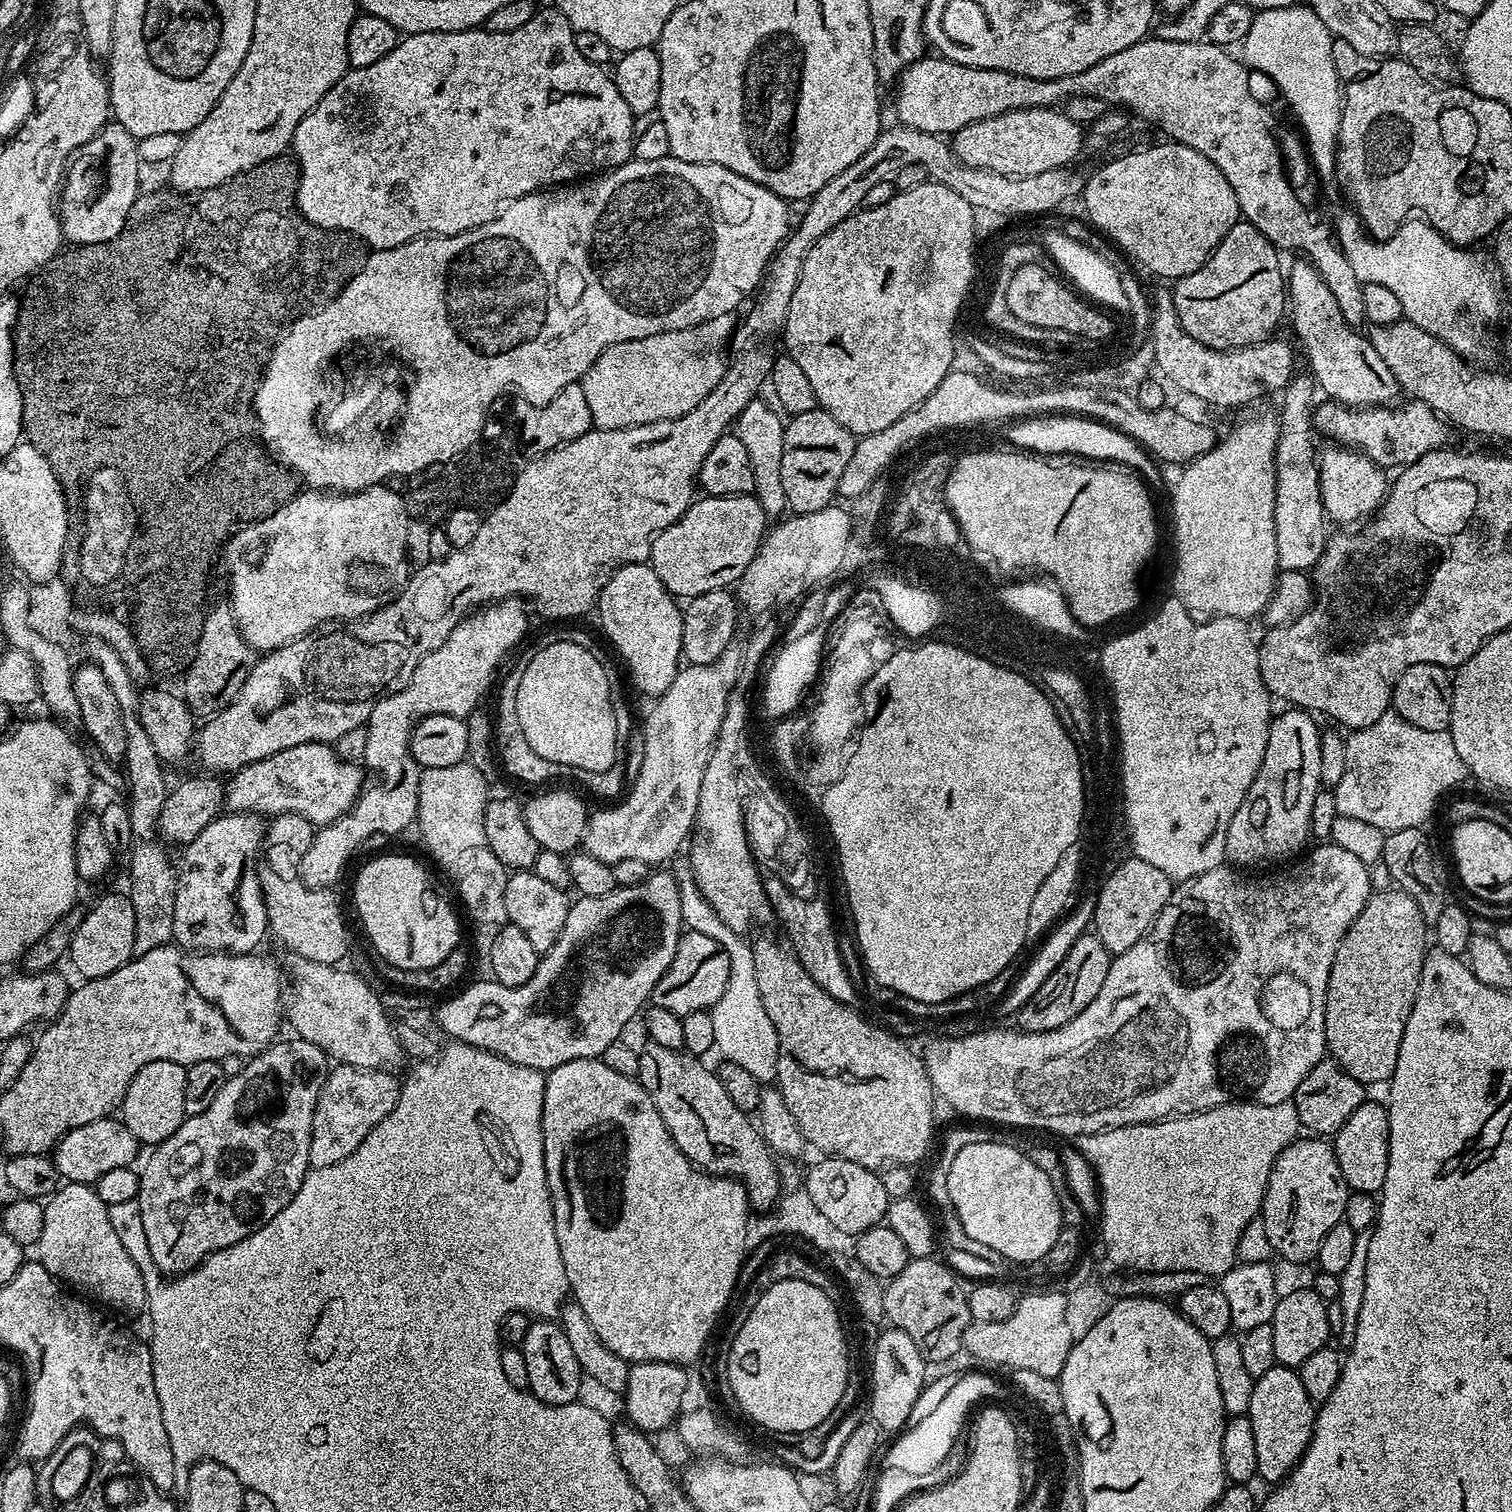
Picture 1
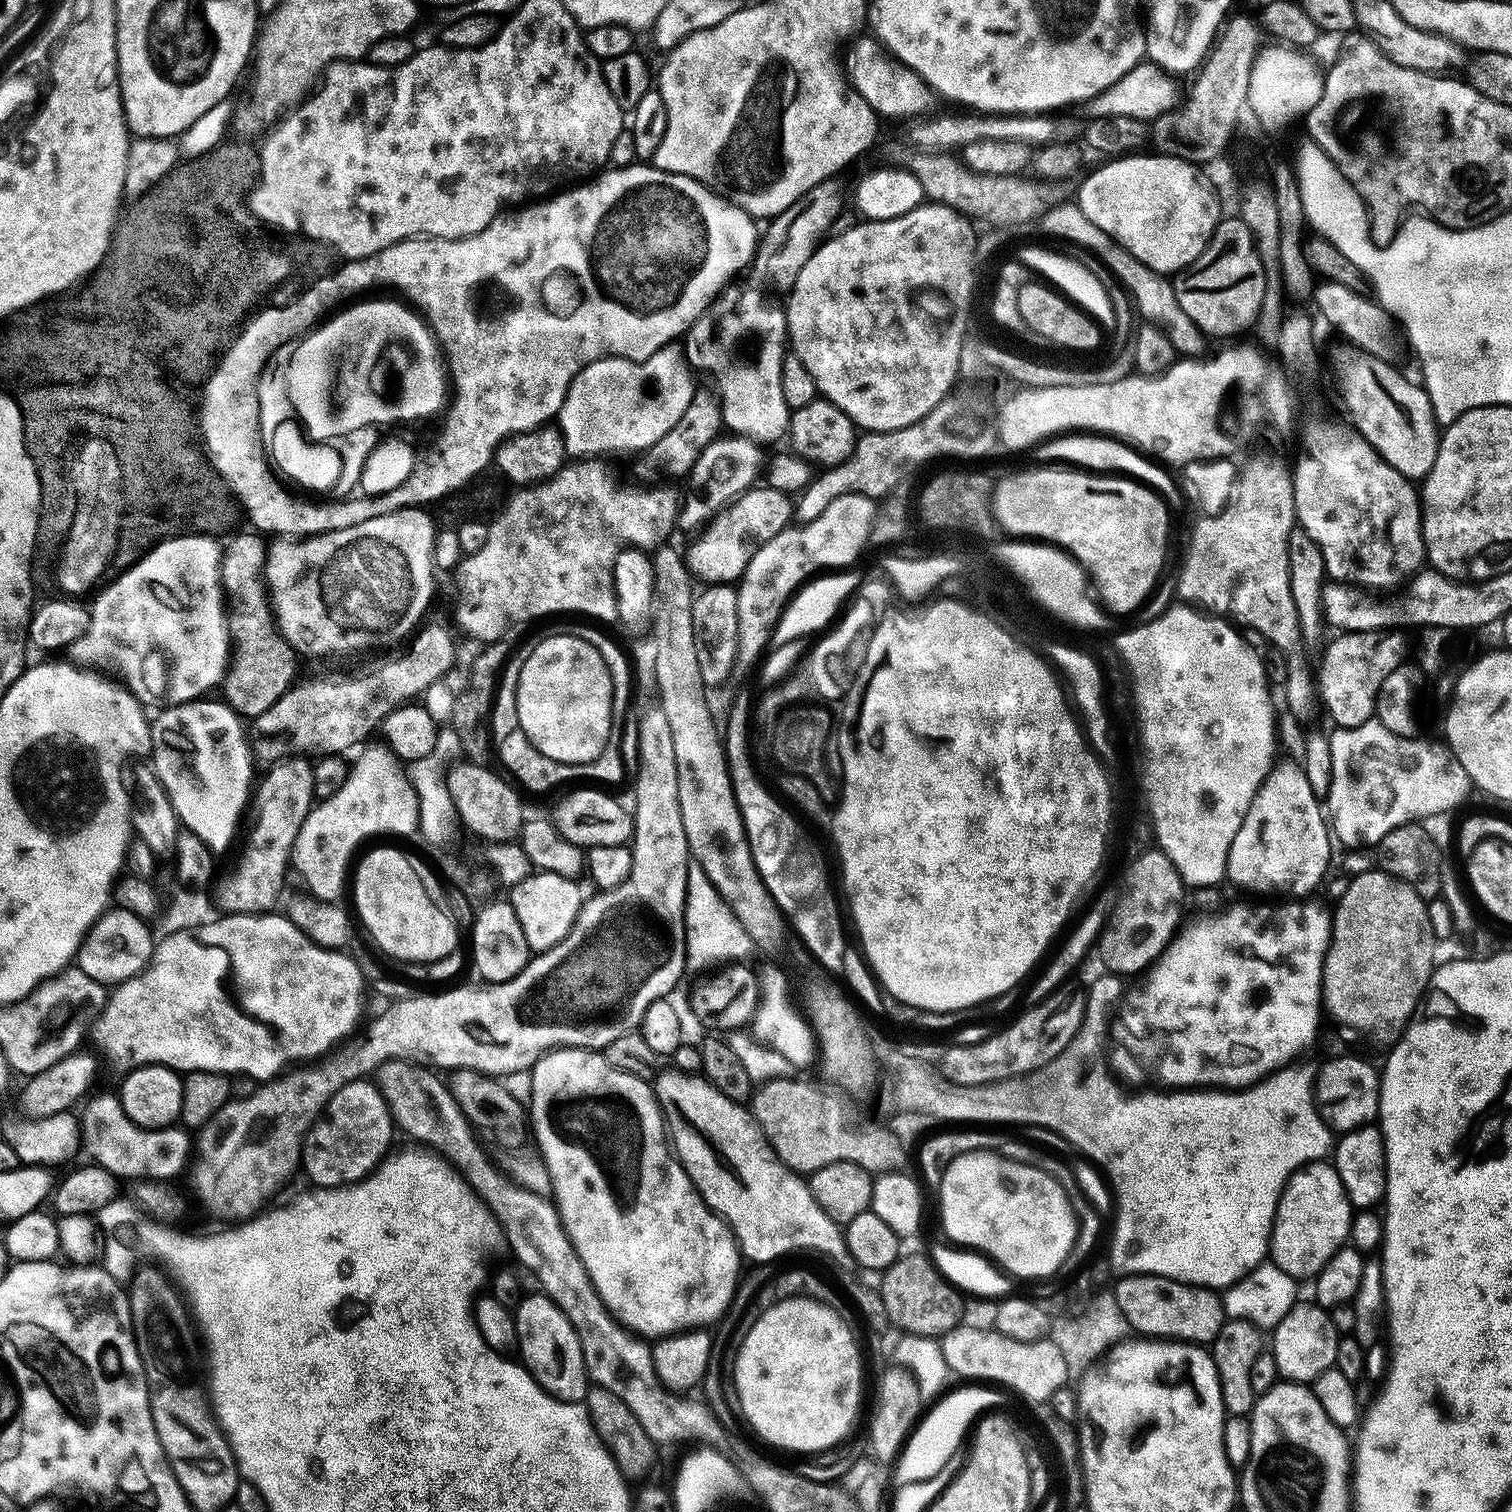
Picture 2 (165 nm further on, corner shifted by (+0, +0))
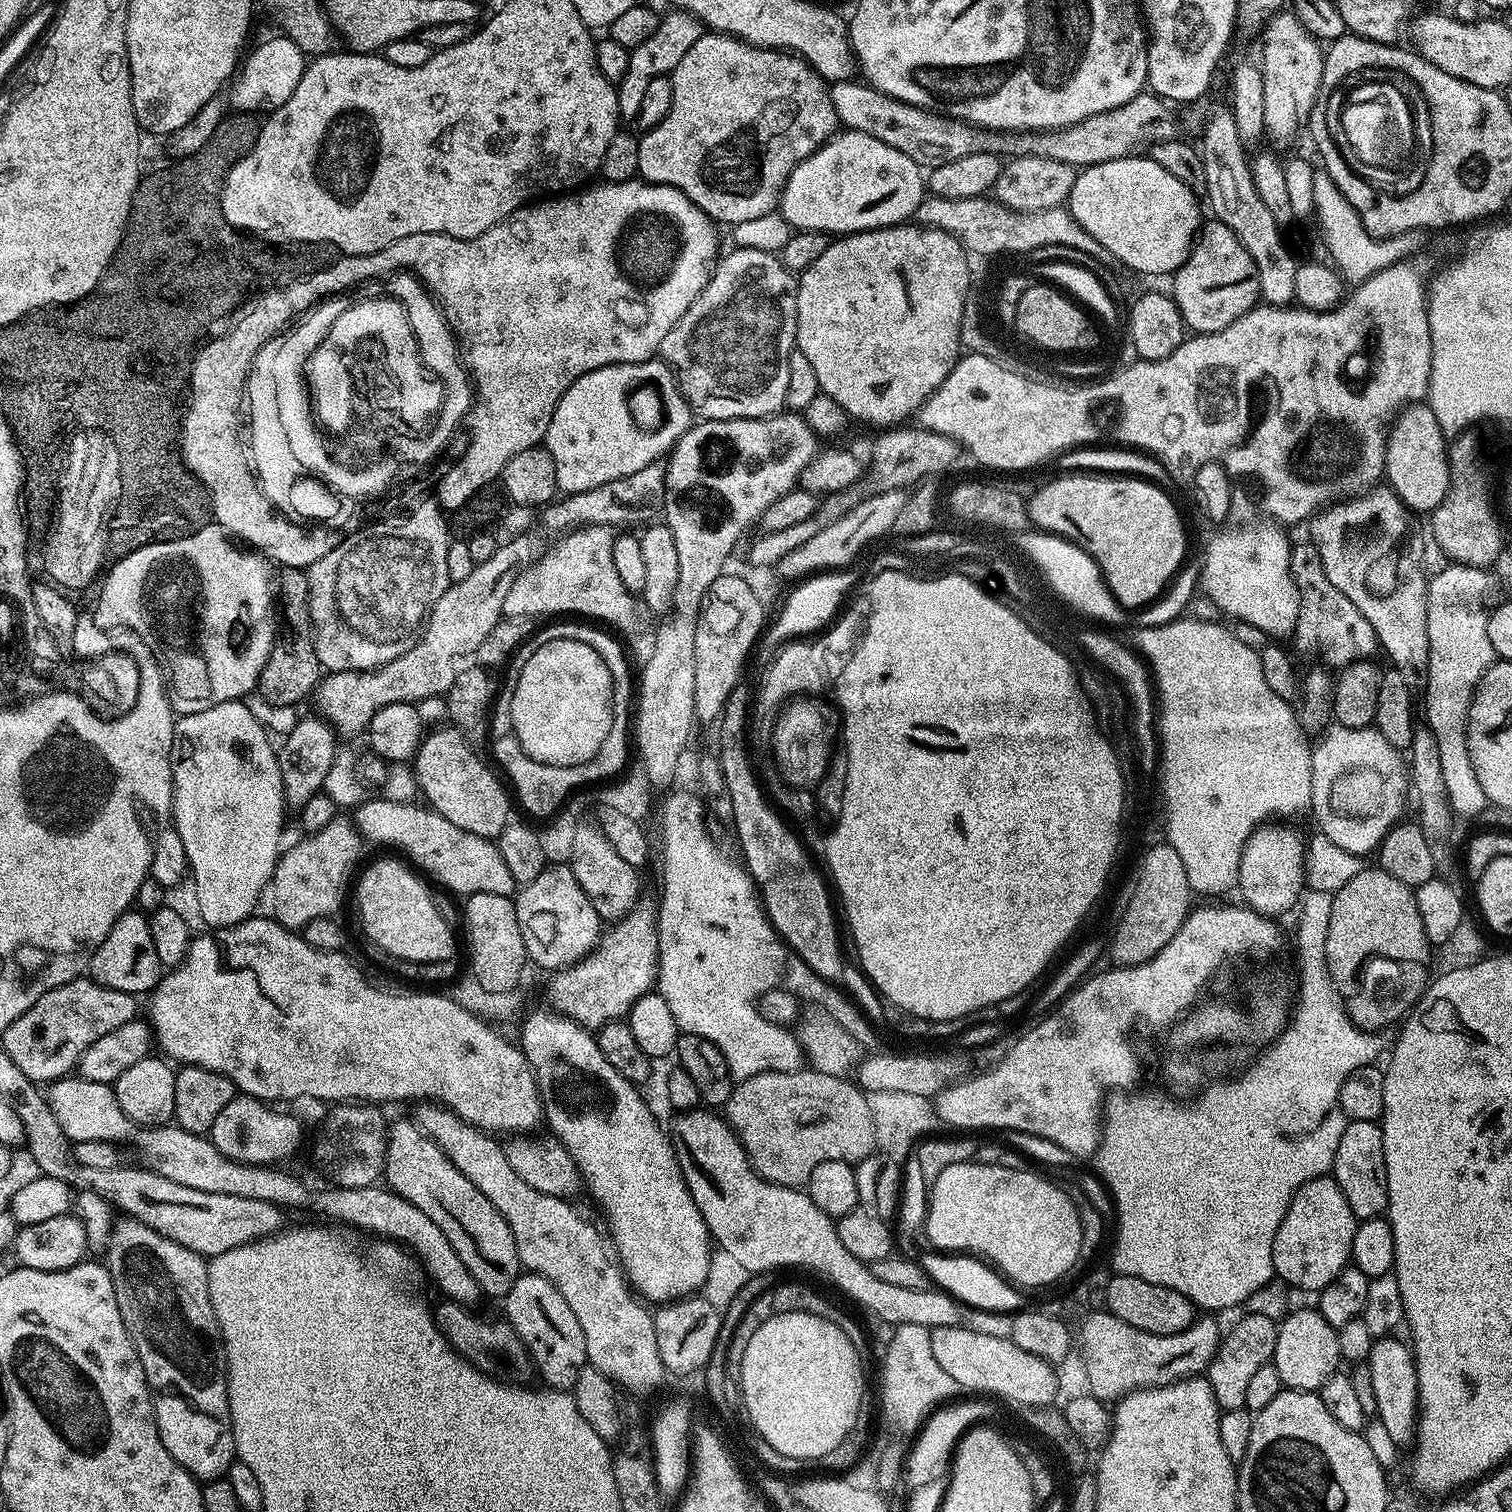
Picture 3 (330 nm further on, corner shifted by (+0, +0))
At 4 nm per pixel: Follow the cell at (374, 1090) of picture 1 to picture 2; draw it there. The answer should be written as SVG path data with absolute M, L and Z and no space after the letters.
M361 1078L358 1080L351 1080L346 1086L342 1086L342 1090L338 1090L338 1094L334 1094L330 1098L327 1108L322 1113L322 1118L318 1118L312 1123L308 1133L304 1136L304 1150L302 1153L302 1172L312 1179L311 1183L317 1188L337 1188L340 1184L348 1184L354 1180L361 1180L372 1172L376 1168L376 1165L389 1155L392 1144L392 1132L394 1133L394 1121L392 1118L392 1112L388 1108L388 1103L384 1101L384 1095L380 1092L380 1089L376 1087L375 1083L371 1079Z

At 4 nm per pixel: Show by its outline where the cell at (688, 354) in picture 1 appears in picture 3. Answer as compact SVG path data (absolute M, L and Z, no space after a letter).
M653 358L641 364L611 364L605 368L594 370L590 374L582 374L566 394L558 402L554 410L554 418L544 435L543 447L548 449L550 458L554 458L554 474L556 475L556 487L561 493L571 494L582 490L594 490L606 482L614 482L614 478L626 478L630 474L642 470L644 466L657 463L661 458L667 457L676 446L676 441L682 438L682 434L687 432L694 423L694 413L684 401L684 395L680 393L680 385L676 383L676 378L672 374L671 368L664 363L663 359Z

